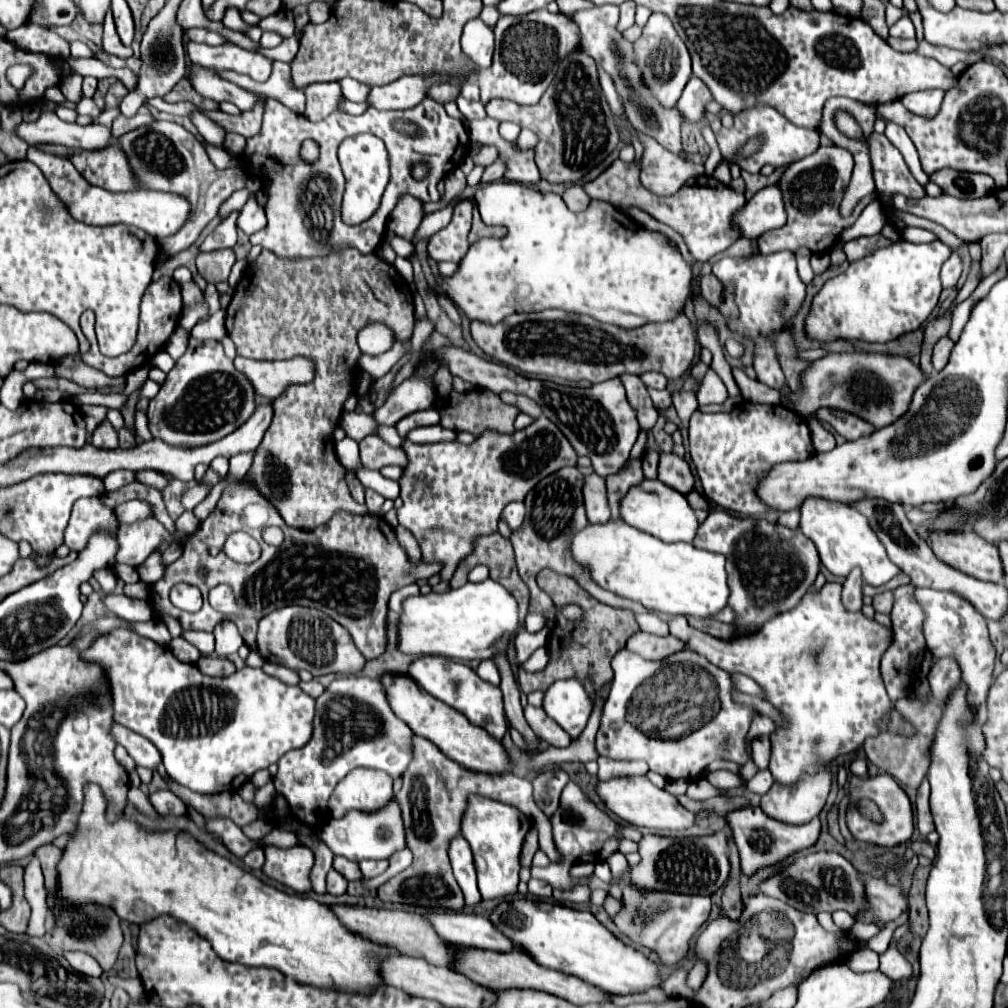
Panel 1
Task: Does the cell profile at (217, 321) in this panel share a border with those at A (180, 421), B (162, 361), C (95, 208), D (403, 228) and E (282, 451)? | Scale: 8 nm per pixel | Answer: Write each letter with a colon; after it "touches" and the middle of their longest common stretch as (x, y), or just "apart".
A: touches (204, 339)
B: apart
C: apart
D: apart
E: touches (224, 322)

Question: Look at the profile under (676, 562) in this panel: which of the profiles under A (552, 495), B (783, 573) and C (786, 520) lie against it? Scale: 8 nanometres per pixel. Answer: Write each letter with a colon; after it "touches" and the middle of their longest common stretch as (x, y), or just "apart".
A: touches (592, 576)
B: touches (725, 566)
C: apart

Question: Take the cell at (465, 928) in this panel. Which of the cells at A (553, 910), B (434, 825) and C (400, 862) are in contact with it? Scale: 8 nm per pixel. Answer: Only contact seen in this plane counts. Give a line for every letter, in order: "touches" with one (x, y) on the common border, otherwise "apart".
A: touches (502, 932)
B: touches (446, 910)
C: apart

